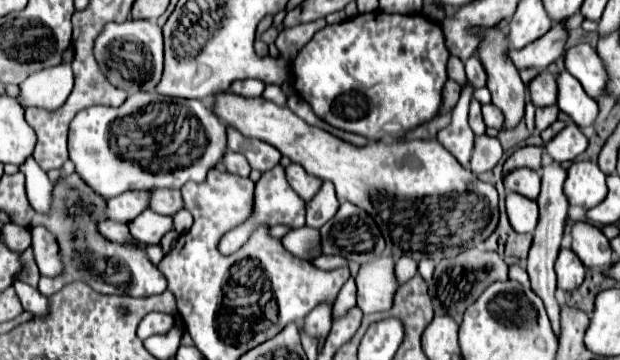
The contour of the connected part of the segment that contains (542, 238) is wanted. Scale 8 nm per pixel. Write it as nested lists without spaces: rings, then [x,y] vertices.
[[[550,161],[542,167],[542,191],[538,197],[538,207],[540,207],[540,219],[538,219],[538,233],[534,233],[534,243],[528,255],[528,277],[532,283],[532,291],[544,301],[546,313],[550,317],[552,329],[556,335],[560,335],[562,327],[560,327],[560,307],[556,301],[556,271],[554,271],[554,263],[558,259],[558,251],[560,251],[560,241],[564,235],[564,225],[566,225],[566,217],[568,217],[568,199],[564,193],[564,181],[566,181],[566,171],[558,161]]]

